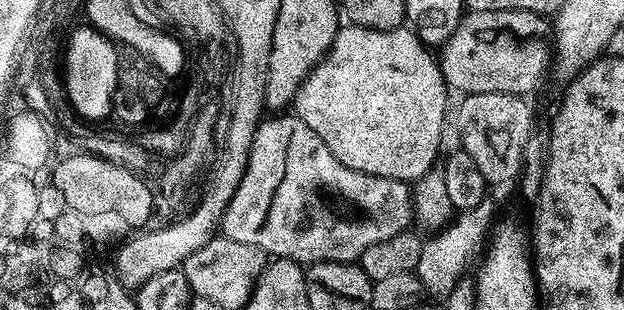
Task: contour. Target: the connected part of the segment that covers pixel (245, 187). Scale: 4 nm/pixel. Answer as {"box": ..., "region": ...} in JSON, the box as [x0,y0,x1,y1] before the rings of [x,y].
{"box":[220,113,413,265],"region":[[[280,113],[268,118],[254,133],[246,173],[220,219],[223,238],[258,245],[265,256],[293,259],[301,265],[356,263],[361,253],[372,245],[390,241],[413,226],[413,192],[405,180],[367,175],[342,165],[342,161],[326,149],[322,137],[295,114]]]}

